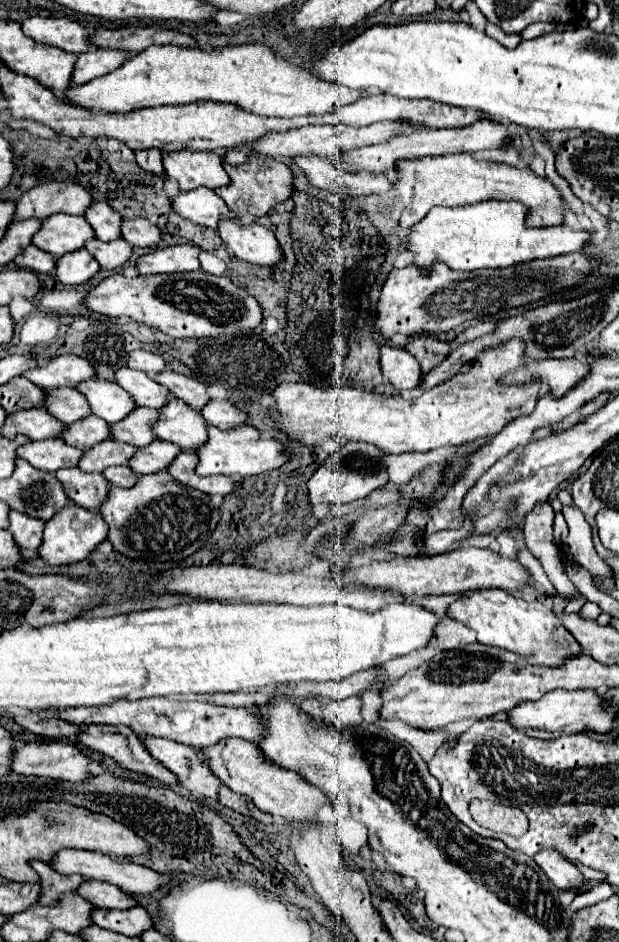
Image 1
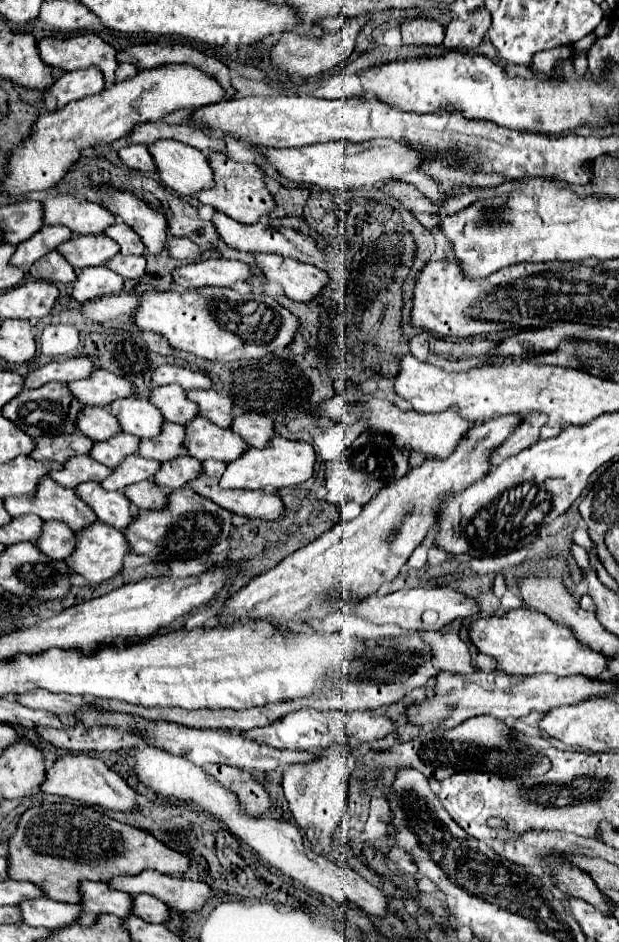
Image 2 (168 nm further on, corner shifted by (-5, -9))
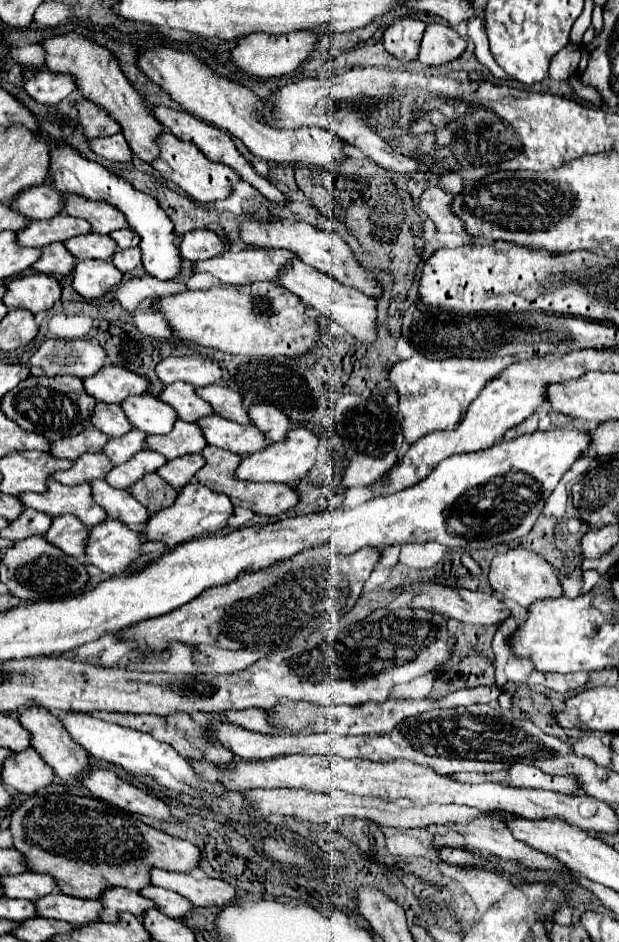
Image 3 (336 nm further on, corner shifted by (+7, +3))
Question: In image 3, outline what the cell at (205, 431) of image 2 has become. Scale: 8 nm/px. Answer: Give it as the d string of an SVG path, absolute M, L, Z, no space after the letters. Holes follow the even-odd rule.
M217 414L199 418L197 426L201 428L207 444L219 446L223 450L229 450L229 452L235 452L241 456L251 454L253 450L261 450L261 446L269 444L255 426L237 424L233 420L225 420Z

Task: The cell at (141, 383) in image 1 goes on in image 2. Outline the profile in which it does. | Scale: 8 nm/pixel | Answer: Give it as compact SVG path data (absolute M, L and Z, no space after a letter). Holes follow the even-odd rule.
M177 384L153 388L149 402L157 406L169 422L175 424L189 424L199 414L195 402L191 402L187 398L187 392Z

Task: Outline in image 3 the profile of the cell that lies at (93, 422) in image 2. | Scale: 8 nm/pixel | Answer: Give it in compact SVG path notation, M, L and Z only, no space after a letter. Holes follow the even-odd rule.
M97 402L97 406L93 408L93 414L89 418L89 422L105 432L107 436L121 436L125 432L131 430L129 420L125 418L123 410L119 404L105 404L105 402Z

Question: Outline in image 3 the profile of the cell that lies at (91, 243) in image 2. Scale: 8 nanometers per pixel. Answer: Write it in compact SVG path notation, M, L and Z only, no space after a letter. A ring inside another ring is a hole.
M95 232L73 236L73 238L65 240L63 244L69 252L77 252L77 254L73 254L77 260L87 260L87 258L109 260L117 248L117 244L109 236L99 236Z

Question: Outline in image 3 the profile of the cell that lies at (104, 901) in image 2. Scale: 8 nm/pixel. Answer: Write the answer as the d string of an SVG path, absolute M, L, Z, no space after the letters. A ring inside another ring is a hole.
M121 886L107 888L99 896L99 900L103 904L103 912L99 914L99 918L103 922L115 922L119 912L131 912L135 916L141 916L147 908L153 908L153 902L139 896L139 892L127 890L127 888L121 888Z

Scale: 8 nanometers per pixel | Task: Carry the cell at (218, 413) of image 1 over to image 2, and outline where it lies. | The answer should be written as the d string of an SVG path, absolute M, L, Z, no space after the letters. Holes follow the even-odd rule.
M247 412L247 414L235 416L233 432L241 434L241 438L247 444L251 444L255 448L265 448L265 446L269 446L271 438L275 436L275 424L269 416Z

